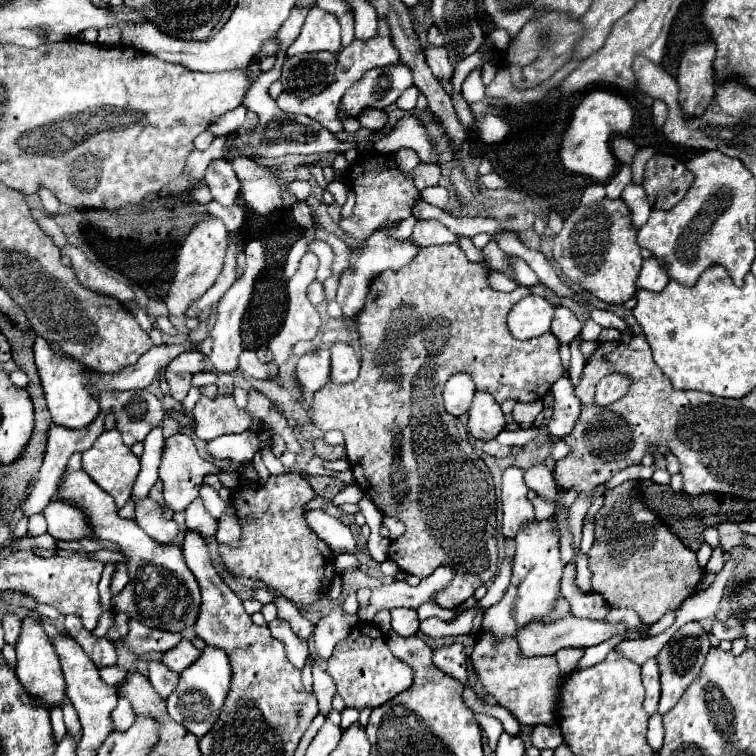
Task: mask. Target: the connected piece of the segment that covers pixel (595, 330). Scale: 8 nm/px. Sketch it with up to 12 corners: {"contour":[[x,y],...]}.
{"contour":[[588,320],[582,326],[580,336],[596,342],[600,328],[596,322]]}

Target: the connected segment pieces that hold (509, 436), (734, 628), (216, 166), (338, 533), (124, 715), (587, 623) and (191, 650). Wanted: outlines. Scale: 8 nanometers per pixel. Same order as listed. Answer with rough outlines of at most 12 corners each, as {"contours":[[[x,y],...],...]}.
{"contours":[[[538,428],[528,432],[504,430],[496,442],[506,446],[522,446],[538,436]],[[728,616],[724,622],[716,620],[712,634],[718,640],[734,640],[744,634],[740,620]],[[228,160],[206,168],[206,184],[222,206],[238,200],[240,182]],[[310,510],[310,528],[332,550],[358,554],[353,534],[338,518]],[[118,698],[112,712],[114,730],[128,730],[134,722],[132,704]],[[566,616],[516,636],[522,656],[594,646],[626,634],[622,622]],[[182,638],[164,654],[170,670],[180,674],[200,658],[190,640]]]}

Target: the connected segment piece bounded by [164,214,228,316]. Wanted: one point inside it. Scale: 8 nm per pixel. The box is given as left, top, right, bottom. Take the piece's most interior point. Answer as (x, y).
(200, 259)

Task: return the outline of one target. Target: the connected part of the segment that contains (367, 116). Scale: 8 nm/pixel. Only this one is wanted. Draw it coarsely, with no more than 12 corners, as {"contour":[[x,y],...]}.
{"contour":[[376,108],[362,112],[356,120],[368,130],[386,126],[386,112]]}

